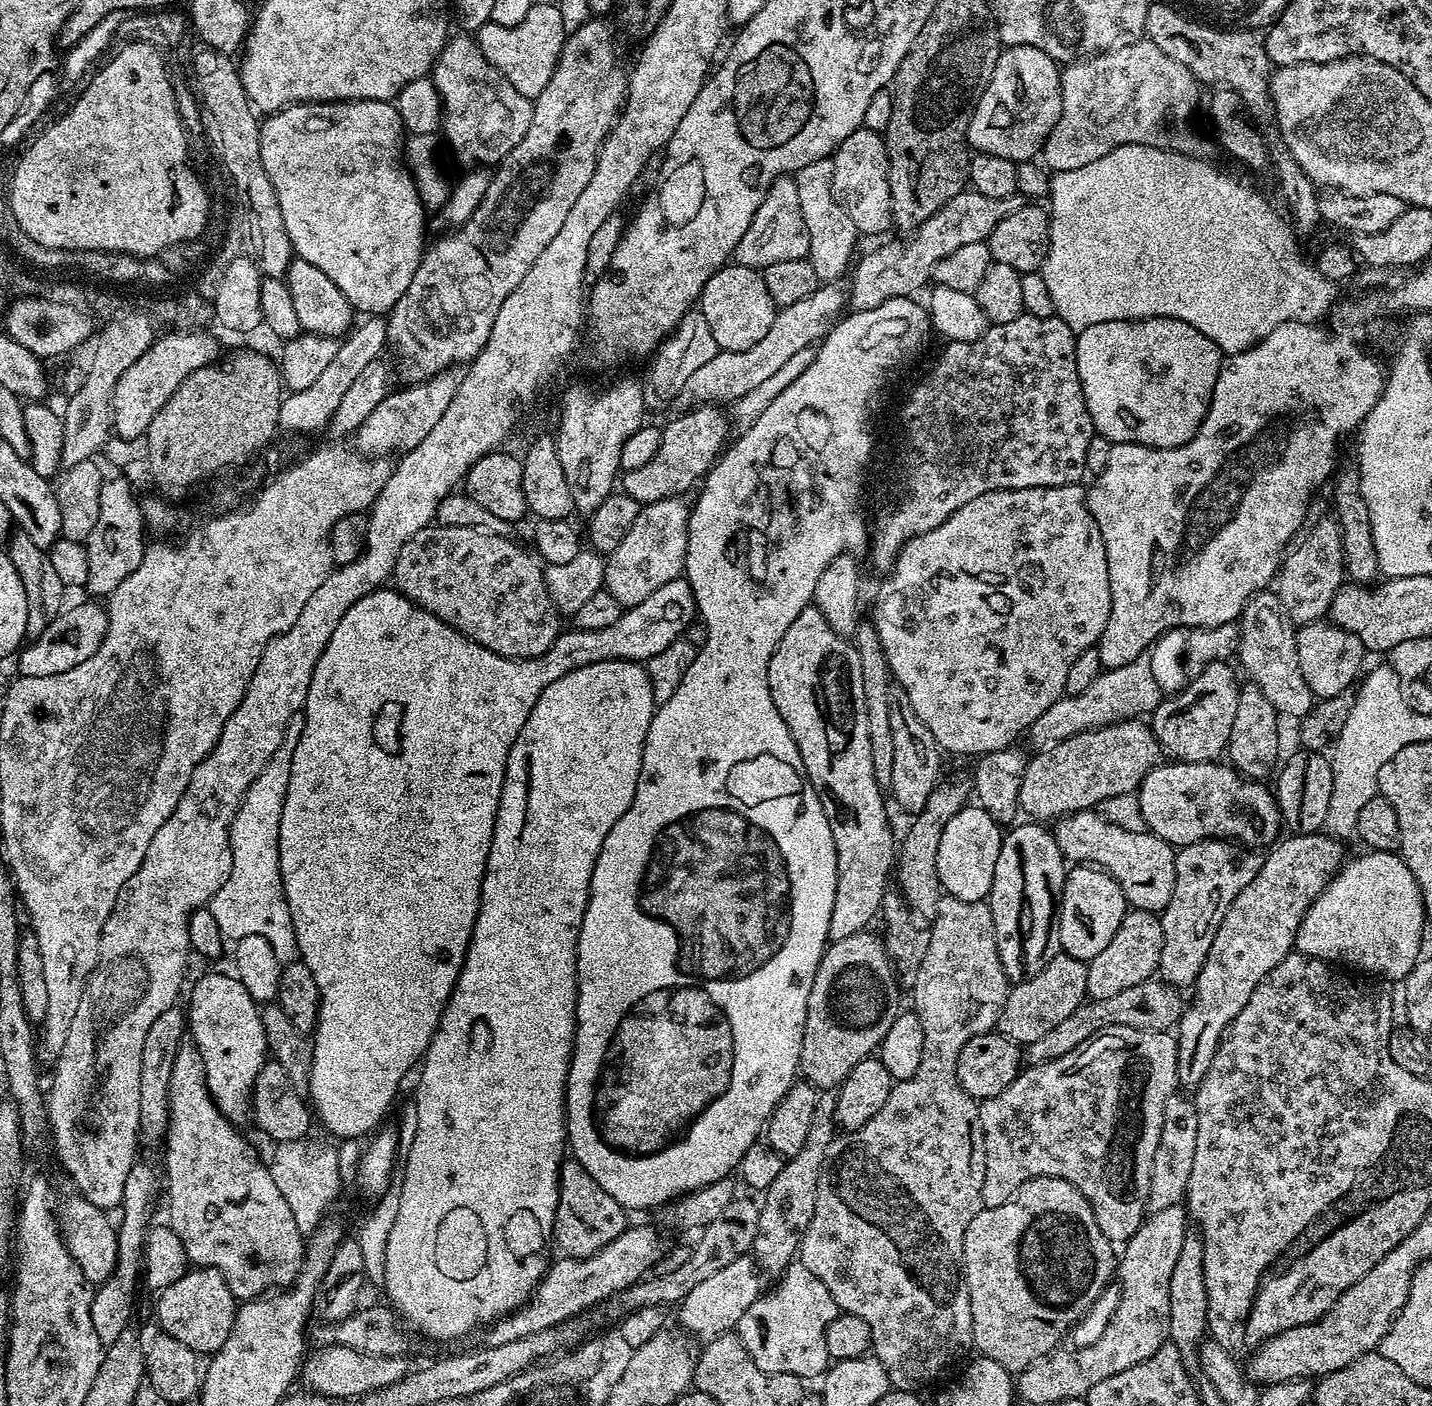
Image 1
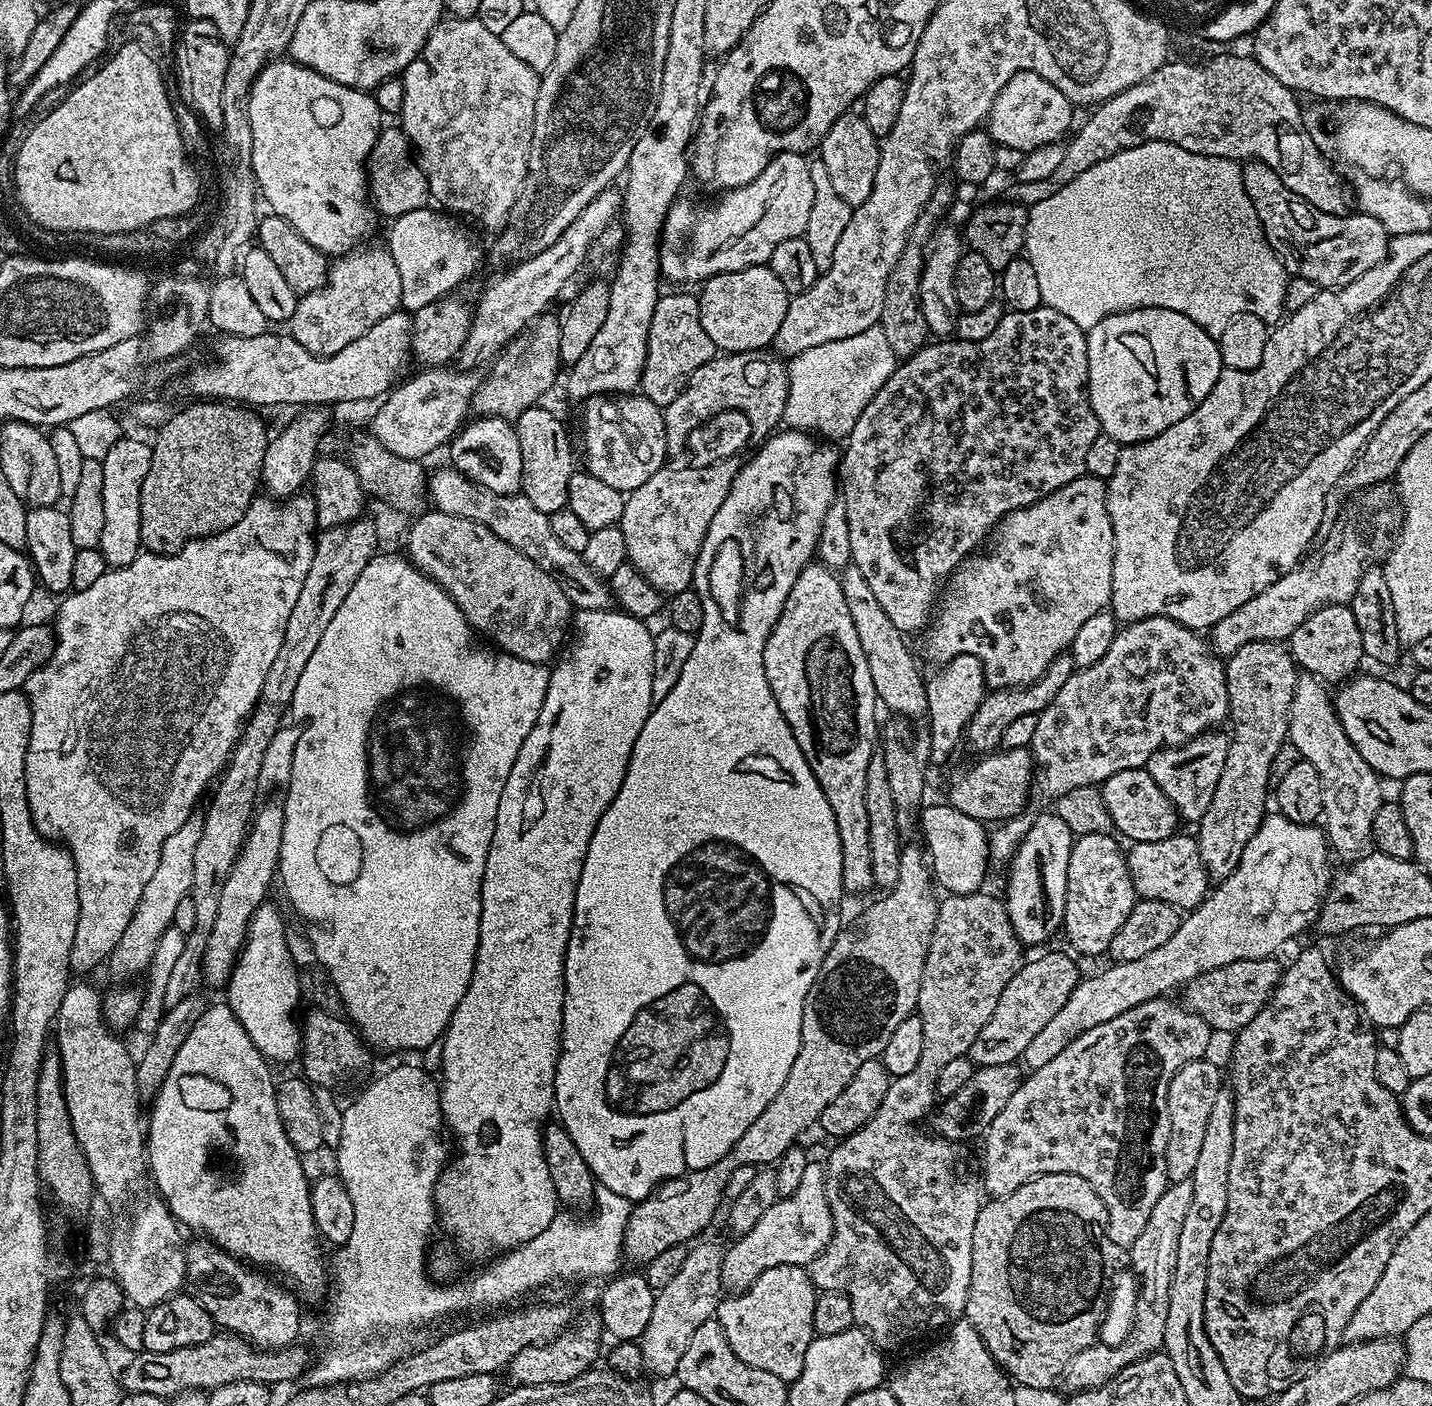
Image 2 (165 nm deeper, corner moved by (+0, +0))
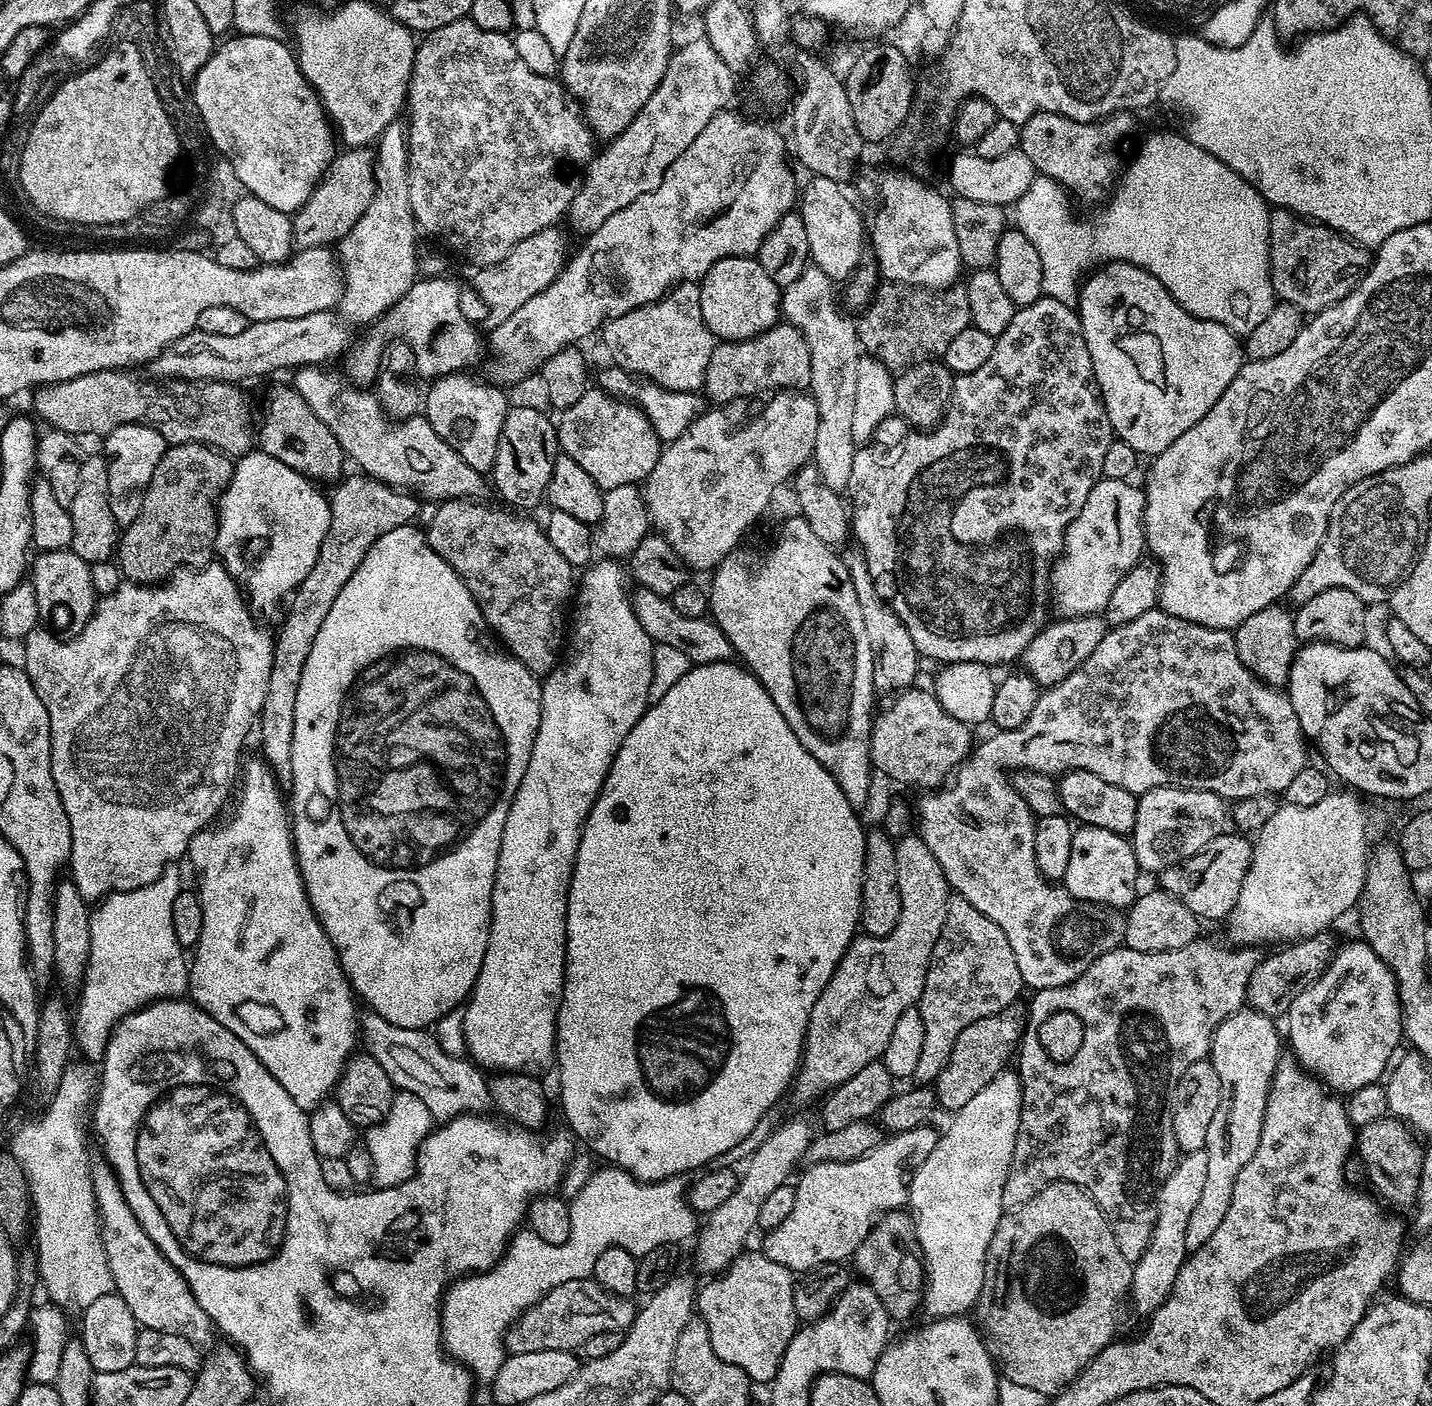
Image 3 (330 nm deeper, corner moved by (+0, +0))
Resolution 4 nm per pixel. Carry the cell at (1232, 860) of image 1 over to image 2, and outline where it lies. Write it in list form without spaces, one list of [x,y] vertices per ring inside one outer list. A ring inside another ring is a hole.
[[[1281,641],[1246,642],[1242,650],[1234,650],[1234,654],[1227,657],[1224,673],[1232,724],[1226,766],[1214,790],[1210,810],[1206,810],[1198,822],[1200,832],[1195,833],[1204,868],[1216,882],[1234,874],[1242,862],[1246,844],[1259,831],[1269,811],[1270,785],[1274,780],[1272,767],[1276,764],[1280,747],[1285,747],[1288,738],[1288,719],[1296,690],[1298,665]]]

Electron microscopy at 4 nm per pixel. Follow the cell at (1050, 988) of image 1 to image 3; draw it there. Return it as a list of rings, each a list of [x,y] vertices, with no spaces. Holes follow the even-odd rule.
[[[1013,1006],[993,1016],[978,1018],[978,1022],[970,1022],[970,1026],[958,1034],[958,1042],[954,1042],[954,1050],[950,1050],[950,1062],[942,1066],[942,1074],[934,1081],[936,1103],[941,1109],[948,1108],[949,1113],[958,1111],[986,1086],[986,1082],[1009,1067],[1008,1059],[1011,1056],[1013,1059],[1026,1023],[1025,1013],[1018,1009]]]

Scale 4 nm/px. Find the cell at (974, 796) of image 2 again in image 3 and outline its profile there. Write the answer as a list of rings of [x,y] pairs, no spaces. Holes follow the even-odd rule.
[[[920,686],[901,691],[889,700],[892,701],[875,713],[872,722],[873,769],[900,784],[913,784],[919,790],[940,787],[968,759],[974,747],[973,729],[948,714],[935,695],[931,691],[923,692]]]

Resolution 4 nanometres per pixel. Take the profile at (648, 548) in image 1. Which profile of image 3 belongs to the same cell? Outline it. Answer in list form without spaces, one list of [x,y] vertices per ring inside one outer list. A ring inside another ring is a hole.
[[[780,390],[769,400],[772,401],[749,424],[744,424],[741,428],[734,429],[733,432],[728,432],[728,416],[724,413],[727,411],[723,407],[712,406],[701,412],[700,417],[681,436],[667,441],[661,447],[657,465],[654,466],[653,472],[642,484],[642,495],[644,504],[648,507],[648,519],[651,527],[655,529],[659,536],[666,538],[666,542],[670,542],[670,546],[674,546],[674,550],[682,558],[682,562],[688,565],[689,569],[696,571],[697,568],[698,571],[708,574],[715,570],[727,556],[733,555],[737,551],[736,547],[739,546],[740,539],[747,534],[748,527],[767,510],[768,503],[776,496],[776,491],[783,484],[785,487],[795,476],[797,470],[812,459],[814,437],[818,431],[818,406],[812,400],[811,395],[804,390]]]

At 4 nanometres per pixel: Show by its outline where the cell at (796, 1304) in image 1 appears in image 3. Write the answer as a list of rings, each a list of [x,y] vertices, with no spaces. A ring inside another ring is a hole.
[[[745,1250],[735,1256],[730,1266],[713,1275],[708,1285],[696,1294],[695,1311],[710,1330],[710,1346],[722,1362],[738,1366],[751,1378],[753,1385],[771,1385],[778,1374],[782,1354],[794,1338],[798,1327],[794,1310],[794,1286],[797,1277],[786,1266],[770,1262],[763,1251]]]

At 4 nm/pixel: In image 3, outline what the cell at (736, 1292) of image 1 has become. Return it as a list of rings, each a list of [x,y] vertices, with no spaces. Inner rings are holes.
[[[921,1126],[914,1130],[906,1130],[889,1135],[874,1150],[870,1150],[862,1158],[850,1162],[826,1162],[805,1167],[804,1177],[795,1181],[796,1197],[794,1210],[782,1222],[782,1226],[771,1229],[762,1245],[762,1251],[770,1262],[778,1262],[778,1266],[786,1266],[793,1274],[811,1272],[823,1264],[840,1264],[844,1259],[855,1257],[858,1246],[870,1234],[877,1220],[886,1212],[903,1209],[908,1202],[908,1181],[910,1173],[916,1165],[930,1158],[930,1150],[934,1150],[938,1139],[937,1129]]]

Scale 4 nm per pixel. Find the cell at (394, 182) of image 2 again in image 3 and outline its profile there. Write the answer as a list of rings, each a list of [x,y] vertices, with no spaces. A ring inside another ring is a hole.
[[[371,147],[351,148],[333,155],[324,177],[310,198],[292,216],[292,243],[297,249],[327,248],[344,236],[366,214],[376,193],[376,158]]]

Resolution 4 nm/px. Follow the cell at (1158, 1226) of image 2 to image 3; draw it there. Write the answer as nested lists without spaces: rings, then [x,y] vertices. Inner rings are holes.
[[[1185,1152],[1176,1161],[1175,1168],[1166,1178],[1156,1196],[1156,1221],[1154,1234],[1140,1260],[1135,1261],[1132,1270],[1131,1295],[1140,1300],[1149,1300],[1152,1306],[1161,1304],[1170,1294],[1174,1278],[1184,1265],[1190,1249],[1186,1246],[1186,1225],[1202,1189],[1206,1183],[1206,1153]]]

